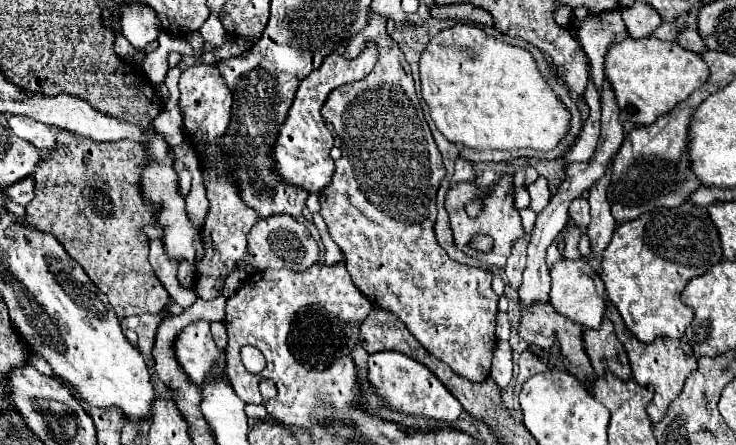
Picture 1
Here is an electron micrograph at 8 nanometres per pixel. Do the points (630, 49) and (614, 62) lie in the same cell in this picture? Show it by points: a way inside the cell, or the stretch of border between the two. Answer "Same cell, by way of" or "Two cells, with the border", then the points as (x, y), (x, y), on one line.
Same cell, by way of (625, 60)

